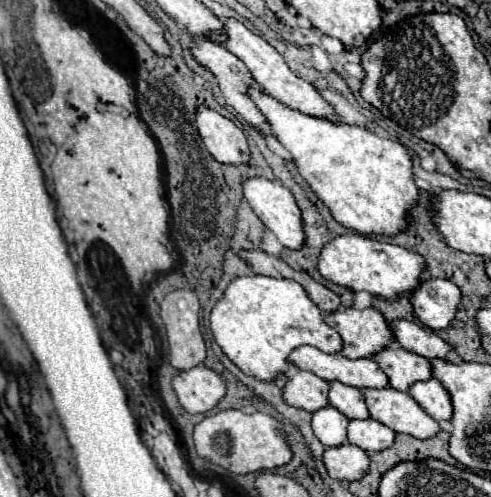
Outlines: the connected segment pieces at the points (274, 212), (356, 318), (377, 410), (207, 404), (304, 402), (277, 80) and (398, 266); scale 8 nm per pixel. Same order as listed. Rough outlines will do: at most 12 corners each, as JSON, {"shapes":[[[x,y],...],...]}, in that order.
{"shapes":[[[266,177],[242,179],[260,221],[288,249],[304,245],[292,193]],[[340,307],[322,317],[348,359],[372,357],[394,341],[384,315]],[[362,389],[372,419],[428,439],[440,425],[404,391]],[[204,365],[180,371],[172,387],[188,413],[206,413],[226,395]],[[298,371],[282,389],[290,407],[318,411],[328,405],[328,383]],[[224,21],[230,53],[268,95],[338,123],[310,83],[266,39]],[[348,233],[330,239],[320,273],[384,299],[410,293],[422,259]]]}

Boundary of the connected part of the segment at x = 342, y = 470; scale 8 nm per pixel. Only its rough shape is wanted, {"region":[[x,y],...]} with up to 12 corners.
{"region":[[348,441],[322,455],[328,475],[362,479],[370,467],[366,451]]}

